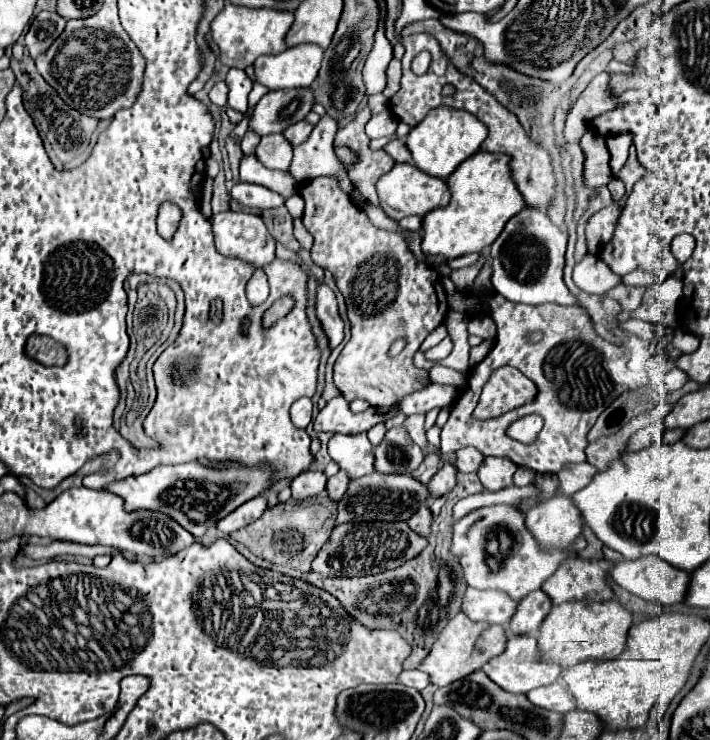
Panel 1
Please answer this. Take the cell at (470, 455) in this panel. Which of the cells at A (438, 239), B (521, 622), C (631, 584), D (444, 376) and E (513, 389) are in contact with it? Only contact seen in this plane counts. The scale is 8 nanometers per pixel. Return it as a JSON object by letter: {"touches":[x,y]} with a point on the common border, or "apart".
{"A":"apart","B":"apart","C":"apart","D":"apart","E":"apart"}

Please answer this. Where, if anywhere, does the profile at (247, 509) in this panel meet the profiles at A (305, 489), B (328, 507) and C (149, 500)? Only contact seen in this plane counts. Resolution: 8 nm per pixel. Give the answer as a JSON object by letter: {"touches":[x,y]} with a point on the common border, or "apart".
{"A":"apart","B":{"touches":[250,522]},"C":{"touches":[235,508]}}

